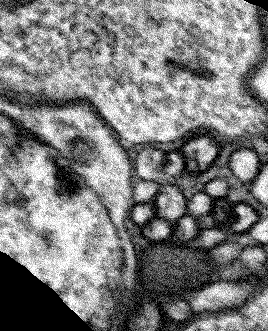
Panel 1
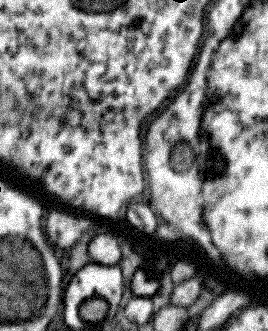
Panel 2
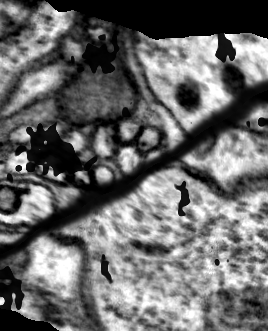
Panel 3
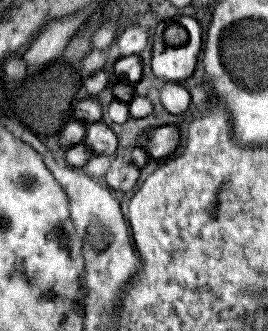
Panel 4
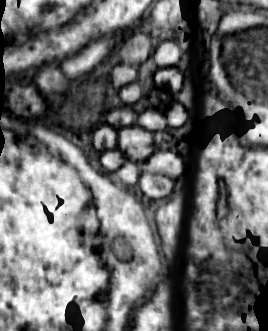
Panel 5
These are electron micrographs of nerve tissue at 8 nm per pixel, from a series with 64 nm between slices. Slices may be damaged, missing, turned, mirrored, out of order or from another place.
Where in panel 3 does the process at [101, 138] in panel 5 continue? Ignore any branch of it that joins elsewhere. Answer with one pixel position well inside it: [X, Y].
[127, 133]

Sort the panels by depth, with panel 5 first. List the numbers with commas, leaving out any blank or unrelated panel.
5, 2, 1, 4, 3

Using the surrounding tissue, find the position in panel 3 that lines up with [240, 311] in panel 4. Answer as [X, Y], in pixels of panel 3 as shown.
[248, 298]

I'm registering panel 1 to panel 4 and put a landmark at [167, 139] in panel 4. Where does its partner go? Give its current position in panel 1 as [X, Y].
[207, 146]

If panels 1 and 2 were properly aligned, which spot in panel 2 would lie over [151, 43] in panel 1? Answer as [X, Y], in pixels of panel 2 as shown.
[48, 141]

